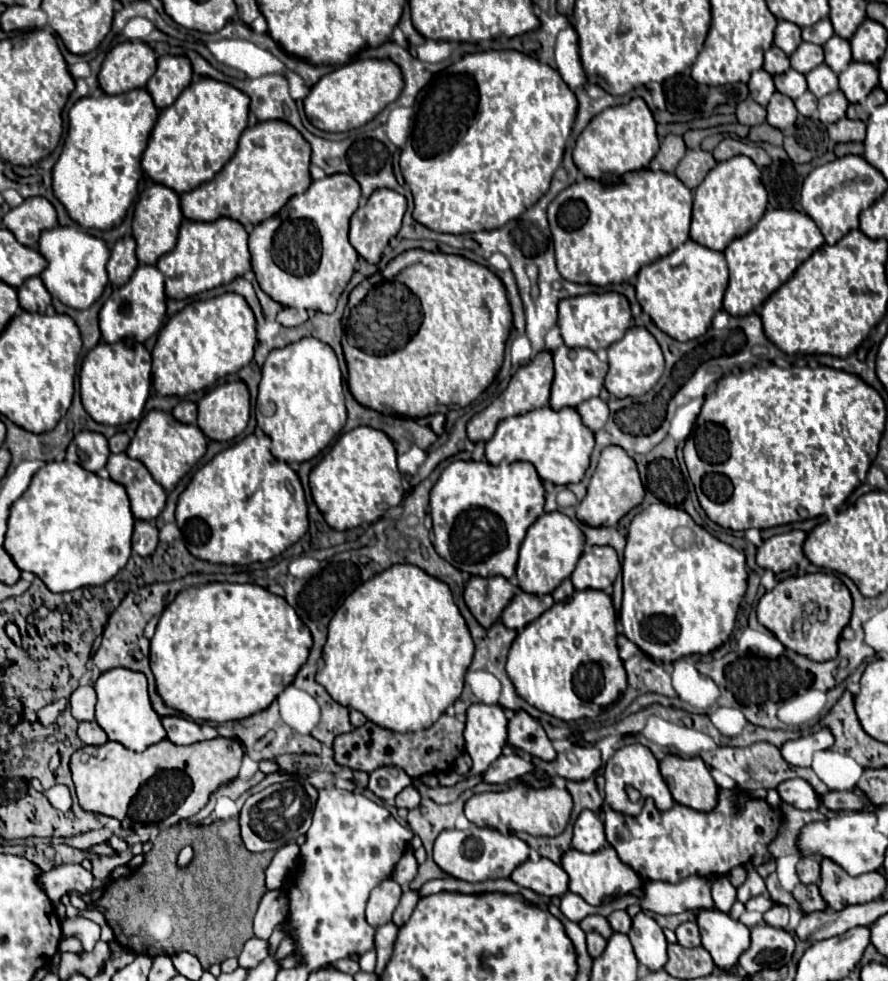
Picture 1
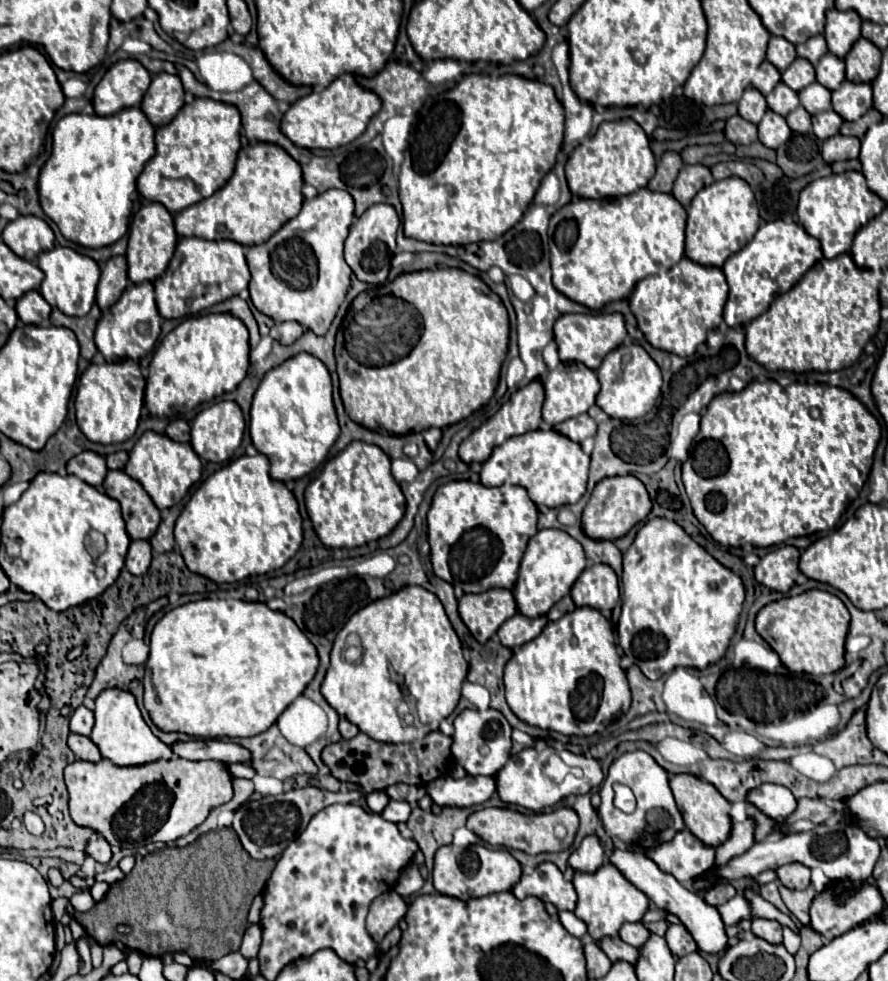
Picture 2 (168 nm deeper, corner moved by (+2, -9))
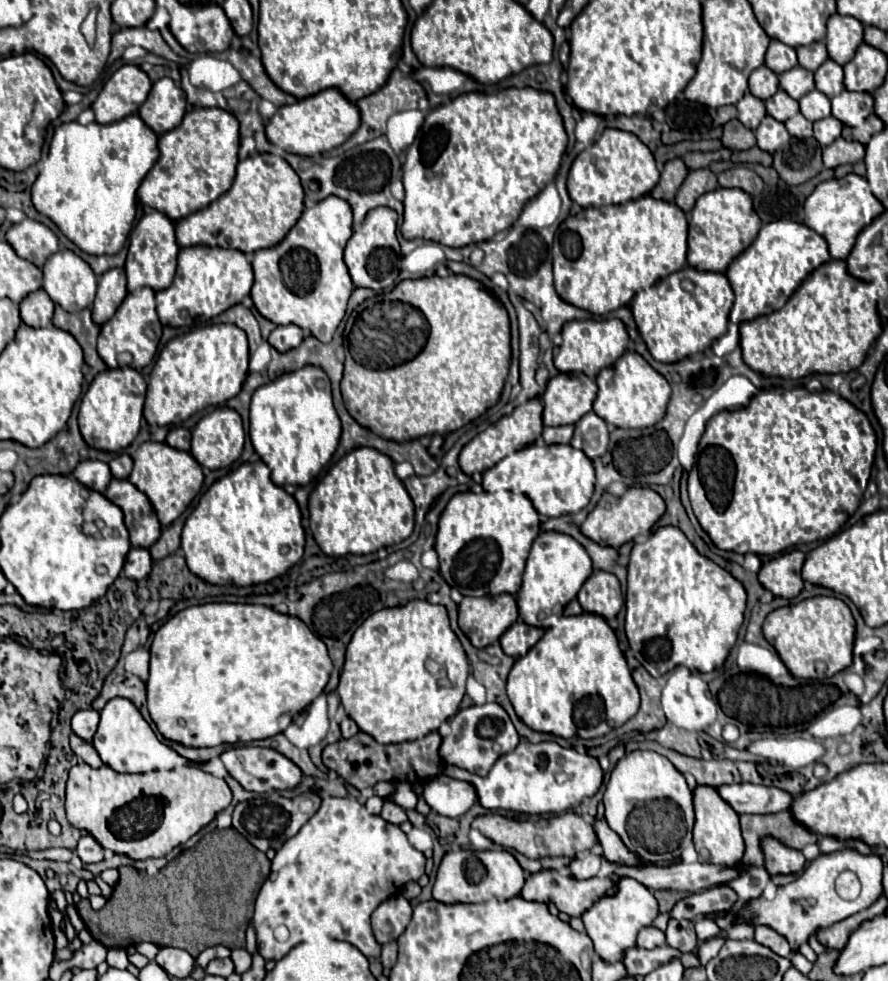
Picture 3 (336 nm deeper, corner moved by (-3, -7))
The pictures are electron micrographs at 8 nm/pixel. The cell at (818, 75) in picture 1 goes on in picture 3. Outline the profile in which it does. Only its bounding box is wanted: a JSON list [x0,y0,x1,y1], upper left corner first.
[800,90,830,122]

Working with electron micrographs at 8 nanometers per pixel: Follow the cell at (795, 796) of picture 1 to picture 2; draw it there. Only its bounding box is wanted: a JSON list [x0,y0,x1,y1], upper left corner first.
[747,784,797,820]

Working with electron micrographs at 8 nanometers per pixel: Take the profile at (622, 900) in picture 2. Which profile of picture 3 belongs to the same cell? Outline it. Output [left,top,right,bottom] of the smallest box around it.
[582,878,658,962]

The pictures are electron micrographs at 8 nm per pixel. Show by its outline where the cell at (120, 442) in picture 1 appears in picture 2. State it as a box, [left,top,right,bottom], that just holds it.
[107,450,127,470]

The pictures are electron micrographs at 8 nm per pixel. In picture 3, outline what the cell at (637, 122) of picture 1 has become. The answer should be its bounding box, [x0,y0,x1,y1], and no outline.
[568,128,660,208]

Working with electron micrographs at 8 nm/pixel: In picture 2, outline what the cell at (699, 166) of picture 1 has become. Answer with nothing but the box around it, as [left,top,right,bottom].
[673,164,713,208]

